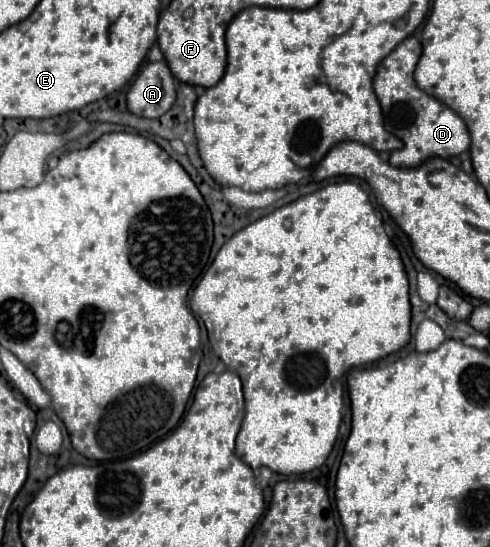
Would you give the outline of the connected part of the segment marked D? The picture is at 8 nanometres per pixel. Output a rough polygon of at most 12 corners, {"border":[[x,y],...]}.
{"border":[[403,40],[373,78],[391,166],[469,150],[465,122],[413,80],[423,48]]}

